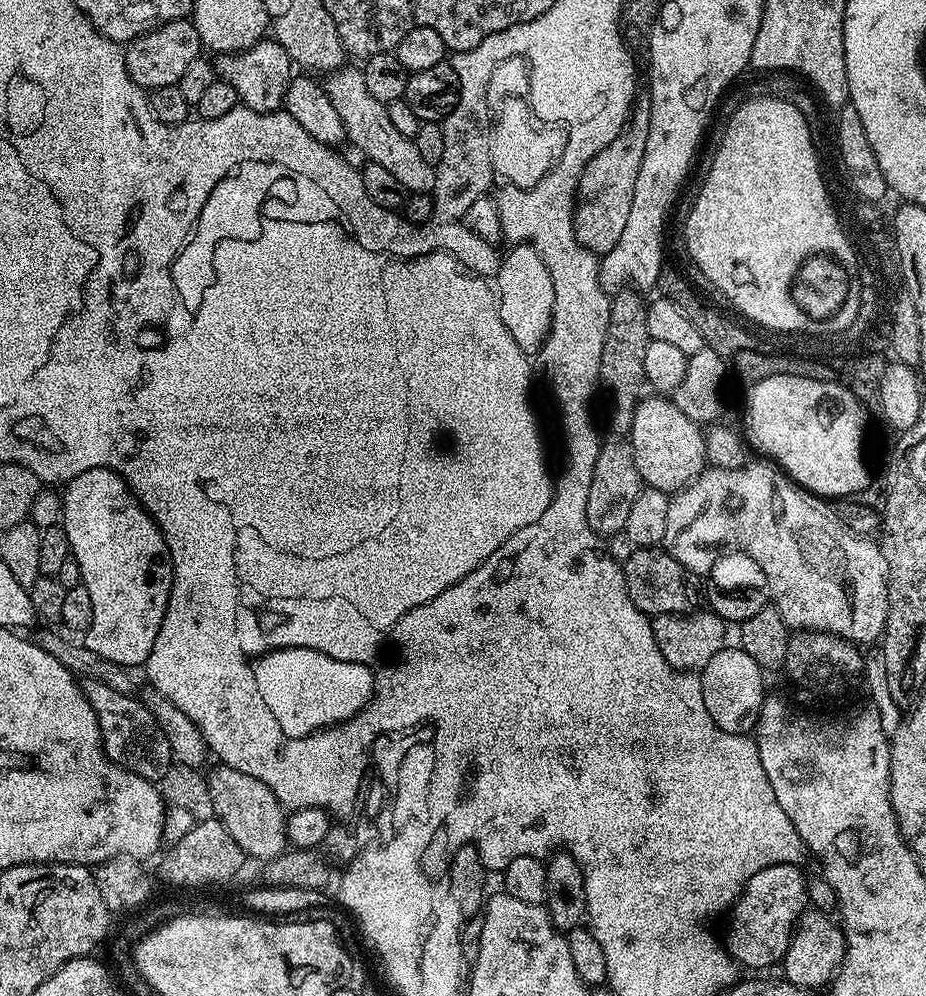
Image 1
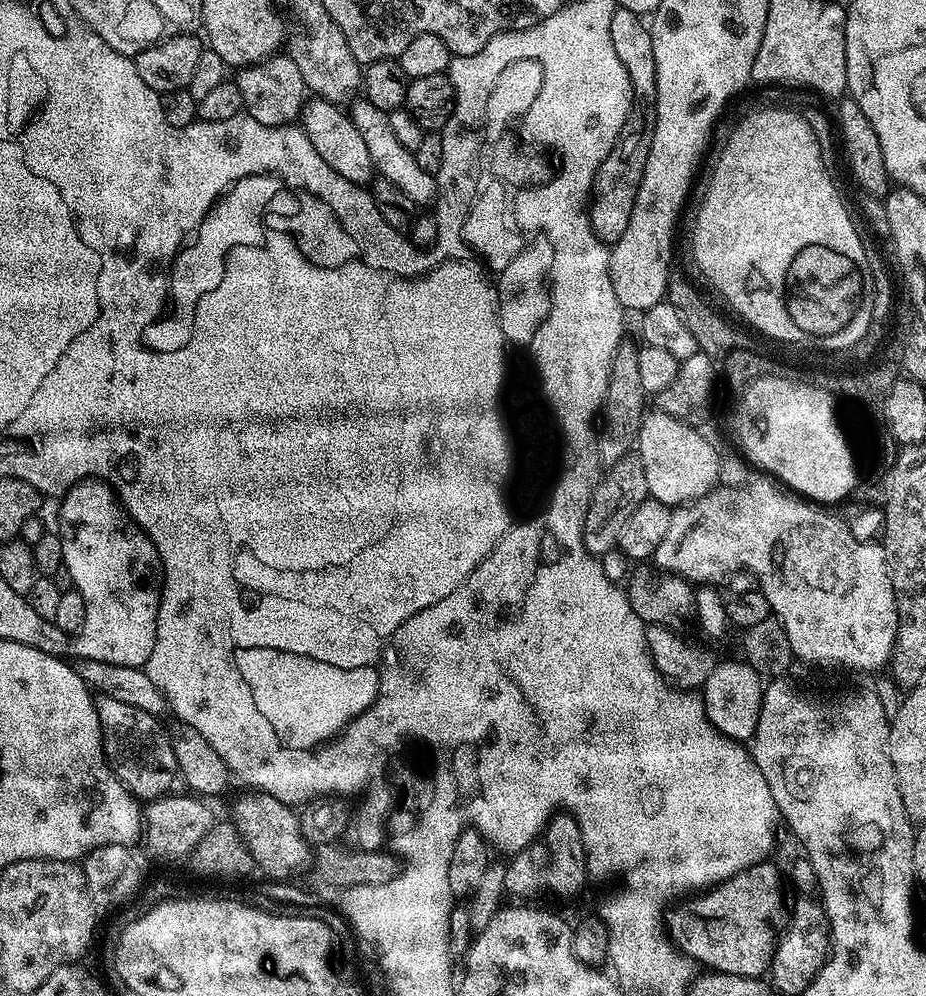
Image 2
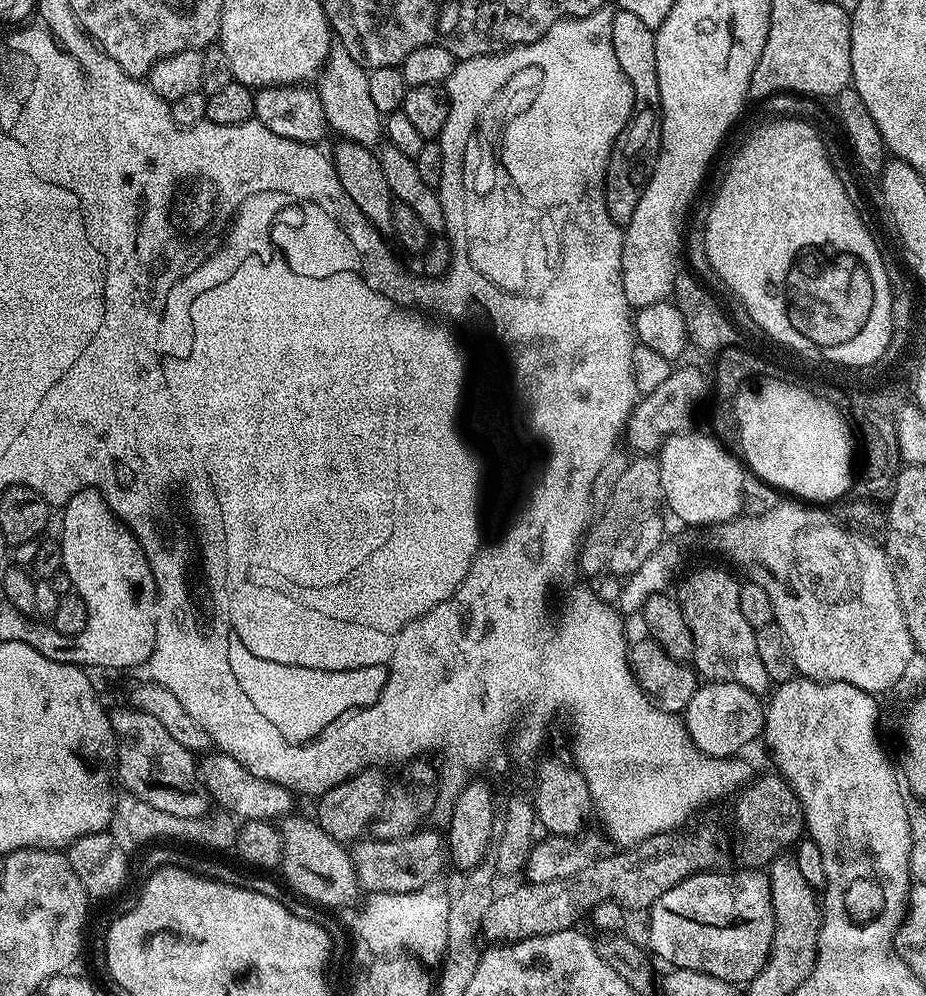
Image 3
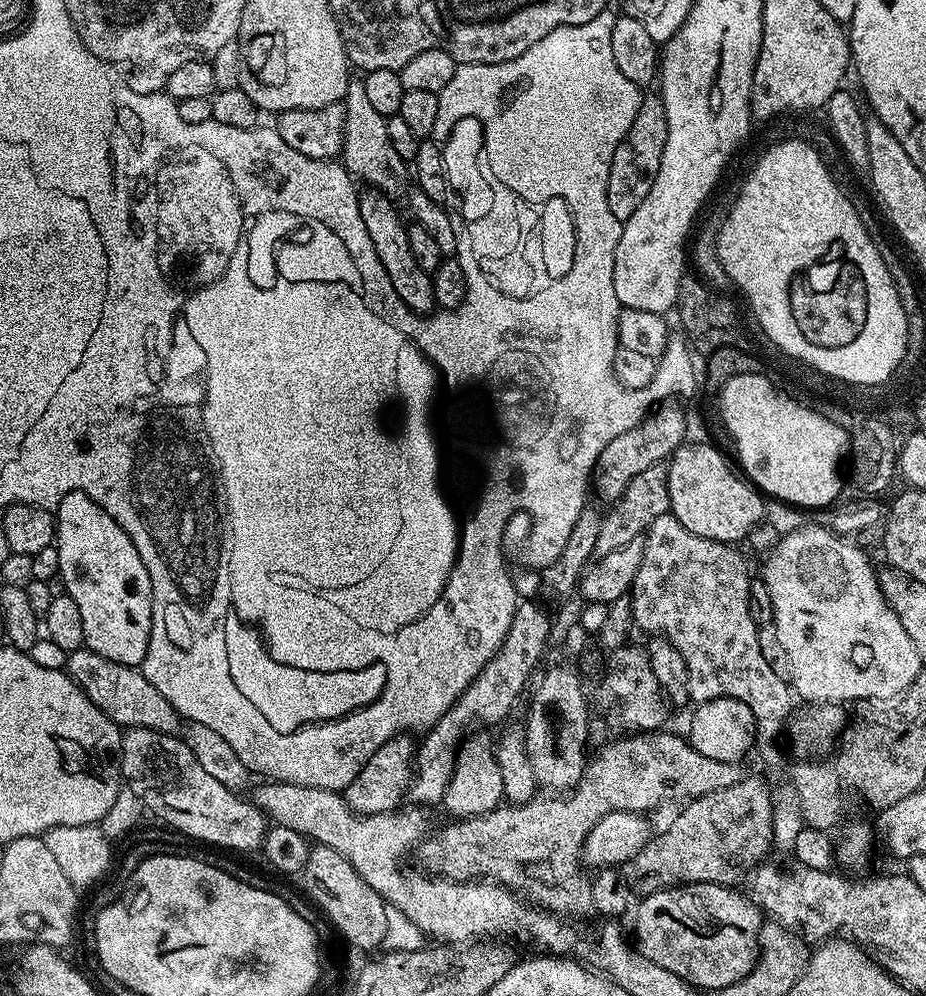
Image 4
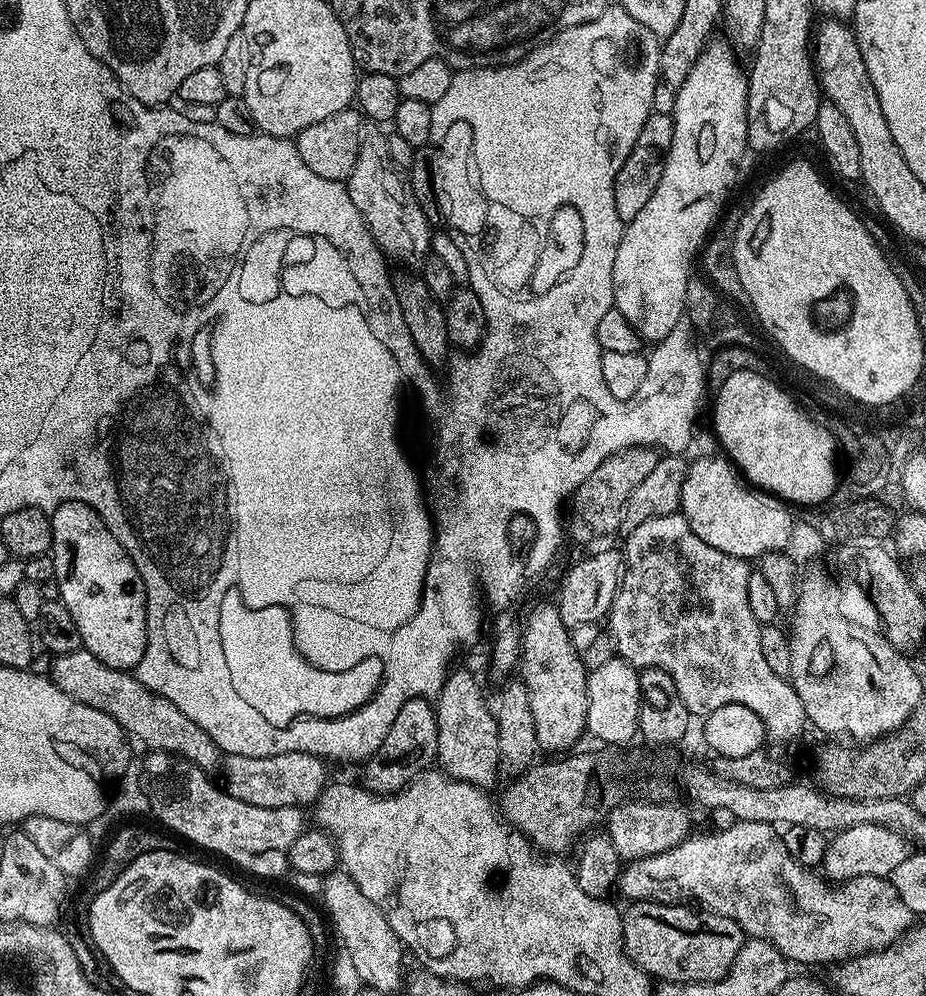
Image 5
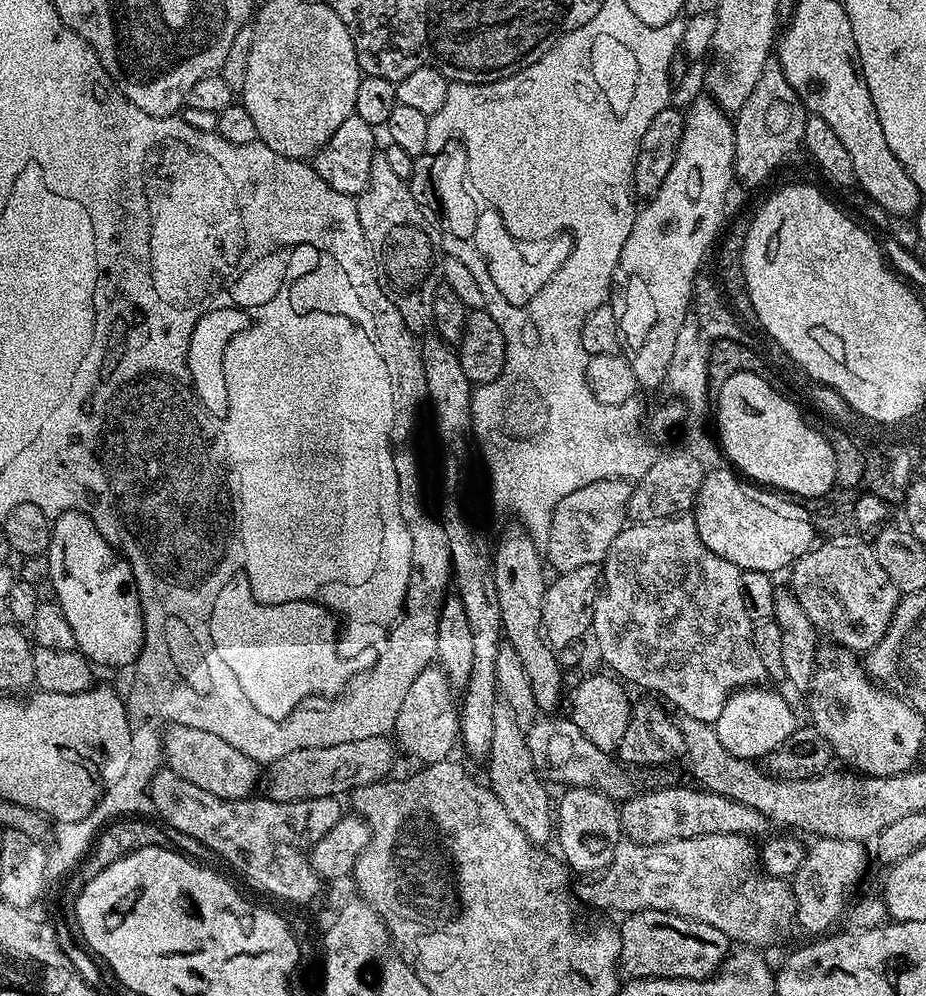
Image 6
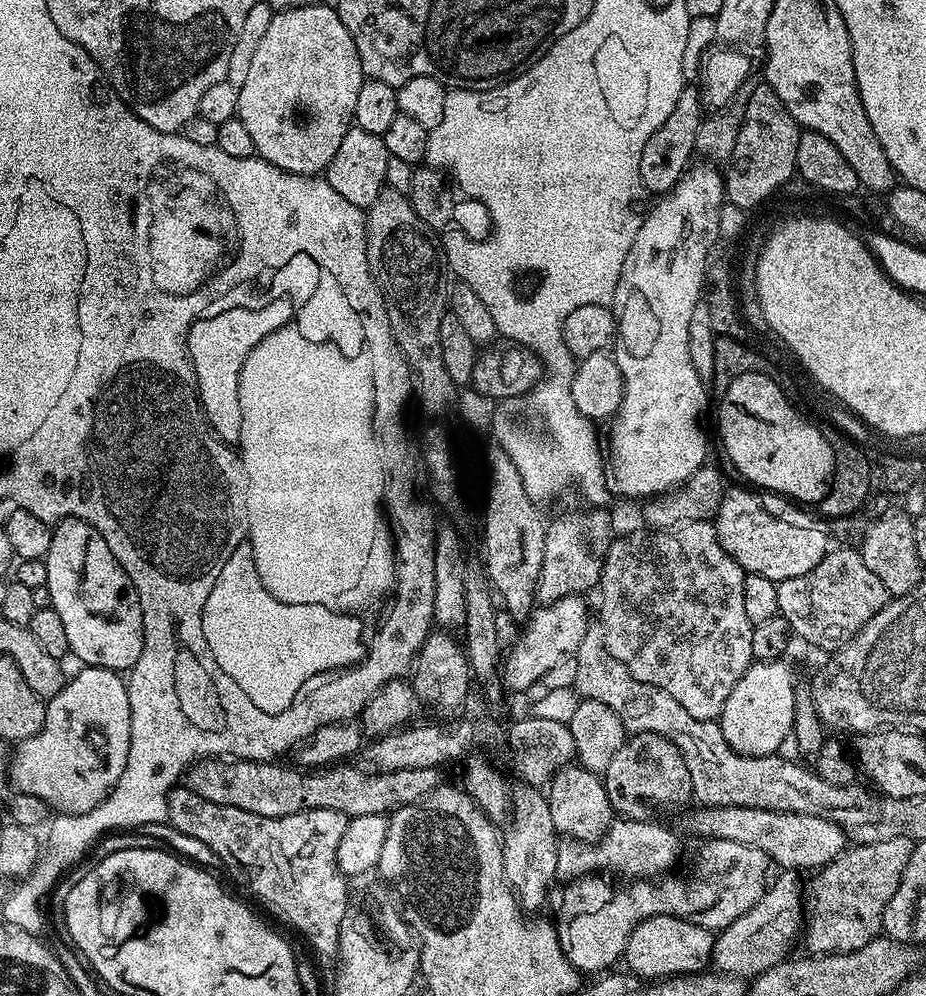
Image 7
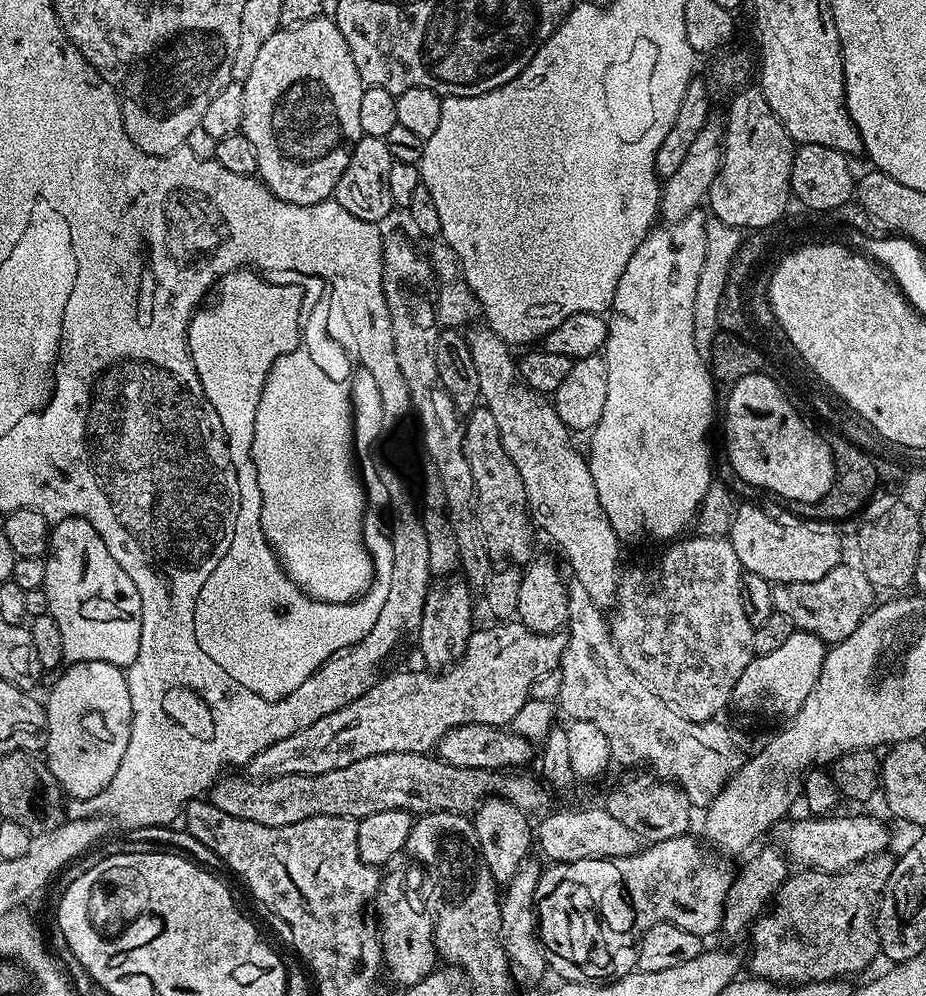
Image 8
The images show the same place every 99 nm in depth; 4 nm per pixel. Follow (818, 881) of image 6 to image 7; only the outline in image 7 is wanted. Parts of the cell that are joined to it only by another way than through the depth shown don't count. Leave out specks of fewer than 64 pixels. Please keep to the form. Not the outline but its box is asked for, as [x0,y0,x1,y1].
[711,870,802,978]

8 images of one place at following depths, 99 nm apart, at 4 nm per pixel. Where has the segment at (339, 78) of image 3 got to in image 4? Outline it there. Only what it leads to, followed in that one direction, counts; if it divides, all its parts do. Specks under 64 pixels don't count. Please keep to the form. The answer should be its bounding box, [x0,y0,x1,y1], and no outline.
[340,79,408,198]

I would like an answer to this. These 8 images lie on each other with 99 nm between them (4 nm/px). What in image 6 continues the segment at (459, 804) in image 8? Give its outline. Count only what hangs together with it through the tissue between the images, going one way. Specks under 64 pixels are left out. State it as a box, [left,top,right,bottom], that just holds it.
[162,724,262,800]

